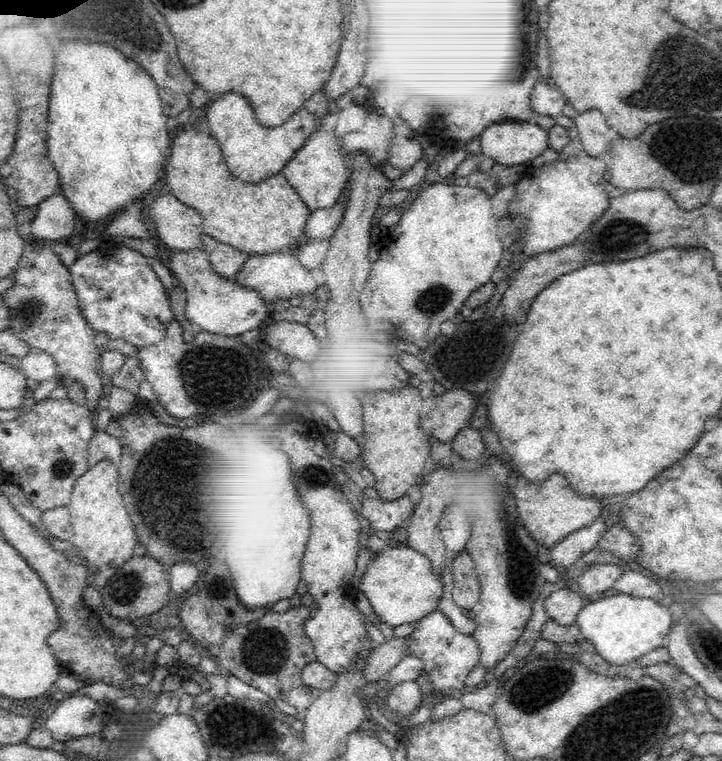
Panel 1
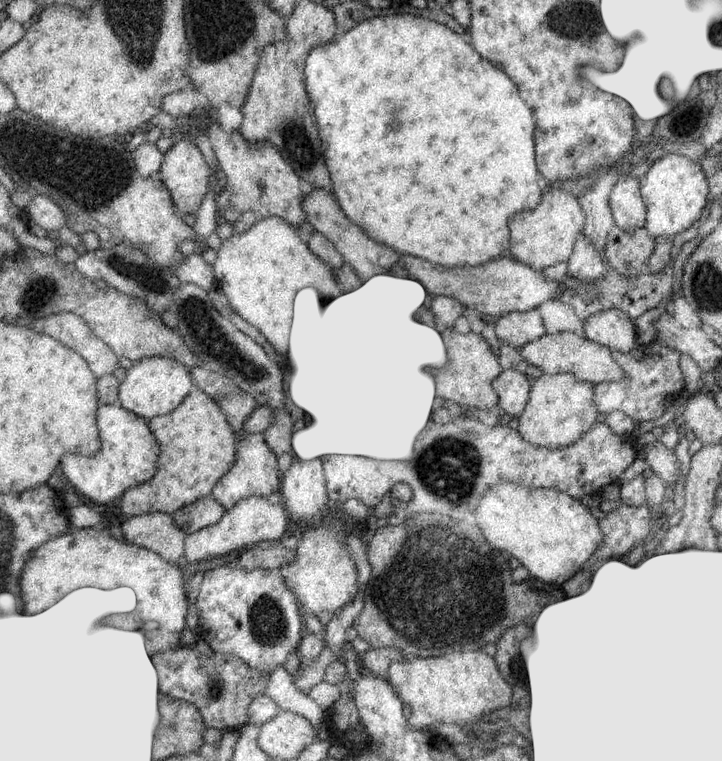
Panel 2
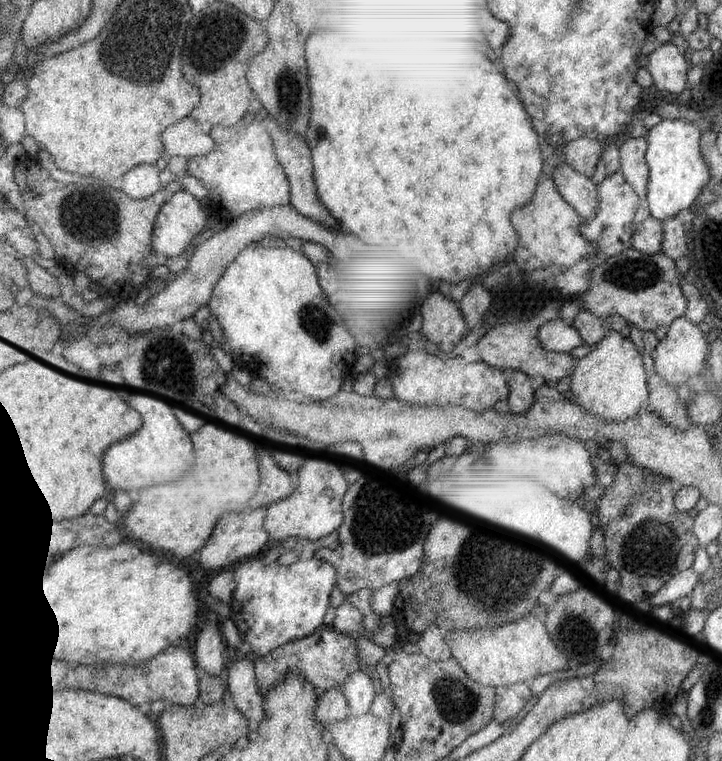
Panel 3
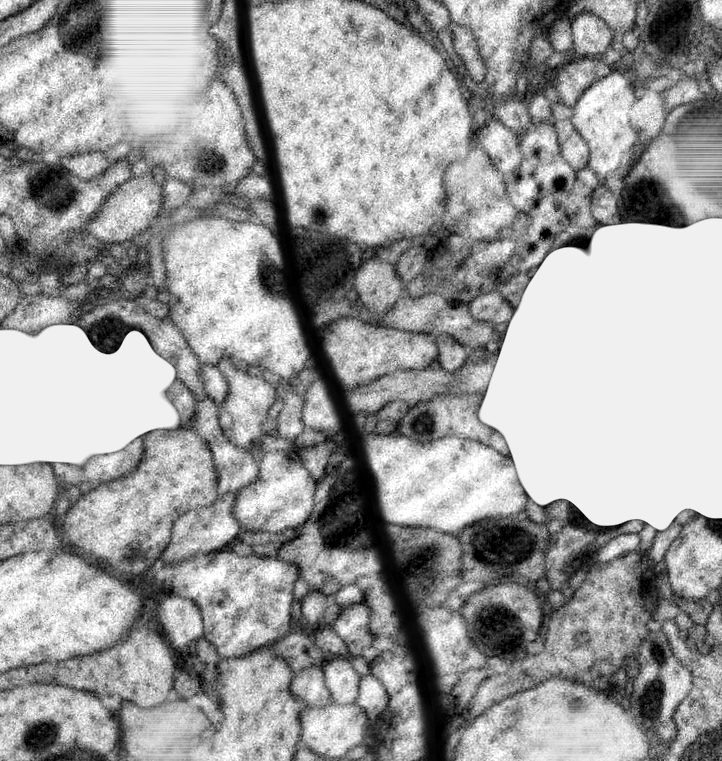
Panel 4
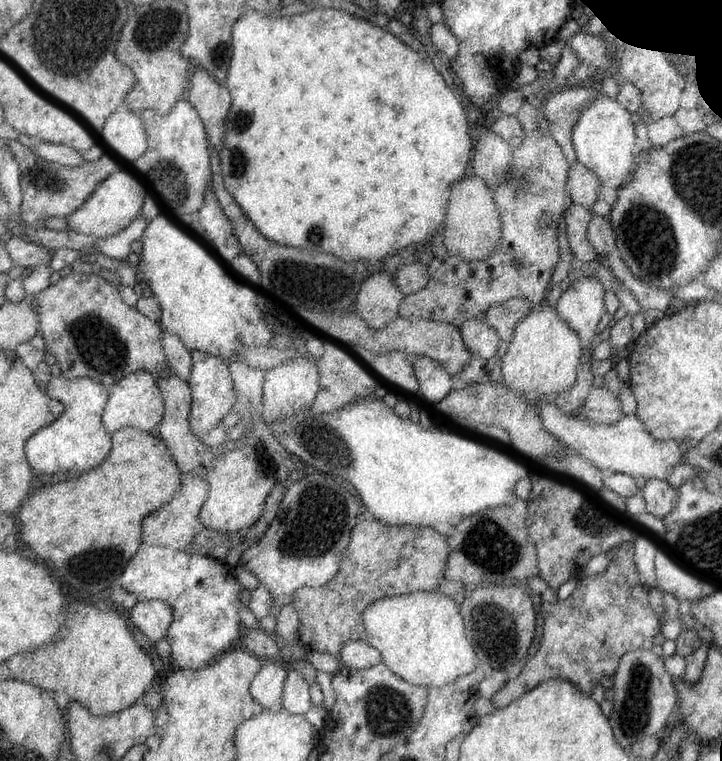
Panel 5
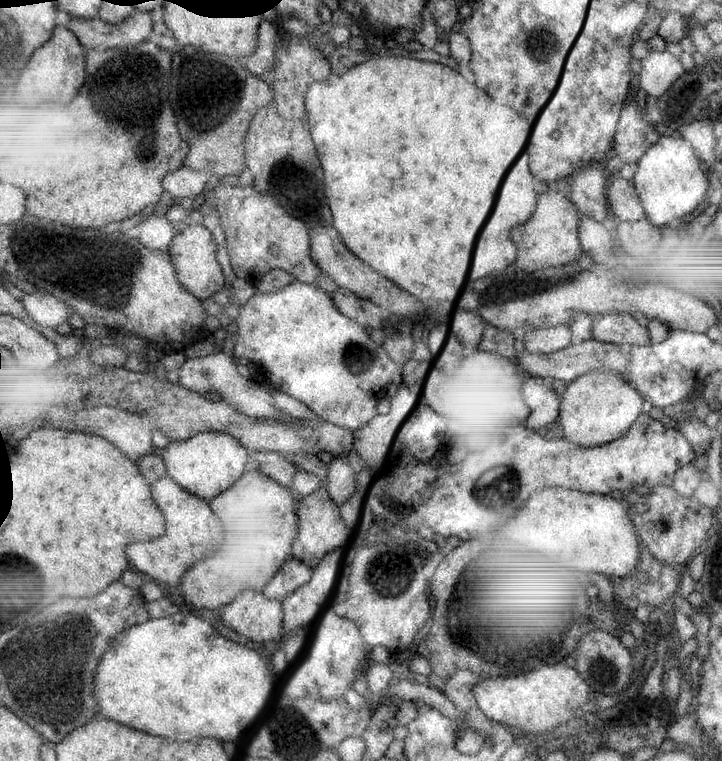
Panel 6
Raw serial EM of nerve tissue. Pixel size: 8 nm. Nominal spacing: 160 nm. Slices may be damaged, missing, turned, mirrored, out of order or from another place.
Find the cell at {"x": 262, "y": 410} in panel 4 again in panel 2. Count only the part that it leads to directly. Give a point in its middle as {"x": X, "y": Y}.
{"x": 256, "y": 473}

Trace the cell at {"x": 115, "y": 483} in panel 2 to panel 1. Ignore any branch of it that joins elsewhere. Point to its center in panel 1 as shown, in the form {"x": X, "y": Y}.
{"x": 253, "y": 154}

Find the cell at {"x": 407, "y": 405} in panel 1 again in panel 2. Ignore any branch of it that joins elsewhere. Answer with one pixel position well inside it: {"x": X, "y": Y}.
{"x": 464, "y": 372}

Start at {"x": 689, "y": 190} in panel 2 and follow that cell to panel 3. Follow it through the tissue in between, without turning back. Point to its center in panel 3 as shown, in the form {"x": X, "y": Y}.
{"x": 676, "y": 171}

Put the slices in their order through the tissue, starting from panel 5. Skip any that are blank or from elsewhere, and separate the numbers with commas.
5, 4, 3, 1, 6, 2

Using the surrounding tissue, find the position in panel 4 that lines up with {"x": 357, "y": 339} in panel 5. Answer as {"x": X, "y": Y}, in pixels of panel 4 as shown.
{"x": 357, "y": 312}

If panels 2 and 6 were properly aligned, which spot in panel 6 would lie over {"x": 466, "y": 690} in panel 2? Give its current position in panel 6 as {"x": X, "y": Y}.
{"x": 555, "y": 711}

